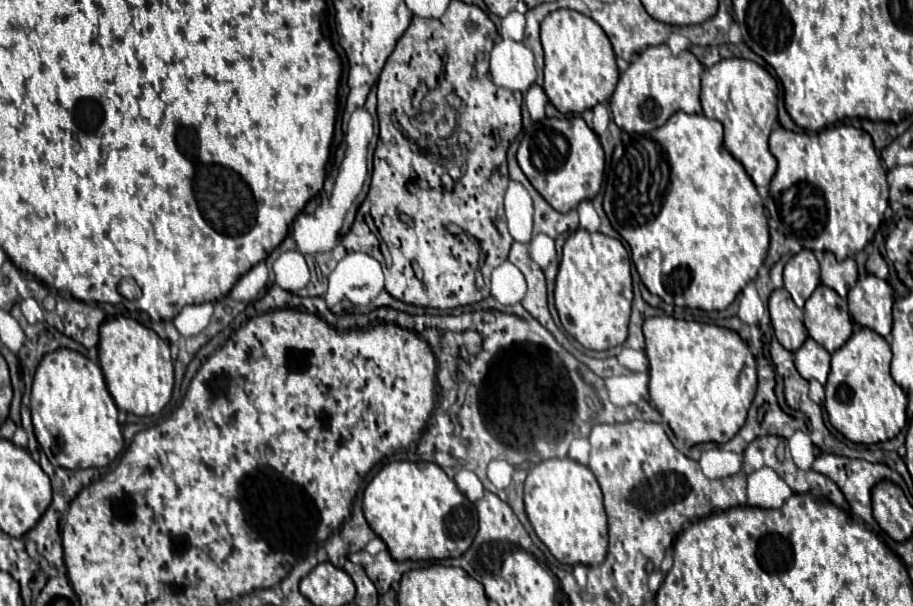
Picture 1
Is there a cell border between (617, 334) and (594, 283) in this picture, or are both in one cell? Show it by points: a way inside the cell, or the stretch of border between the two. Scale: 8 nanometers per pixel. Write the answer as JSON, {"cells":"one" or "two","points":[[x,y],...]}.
{"cells":"one","points":[[609,329],[609,295]]}

